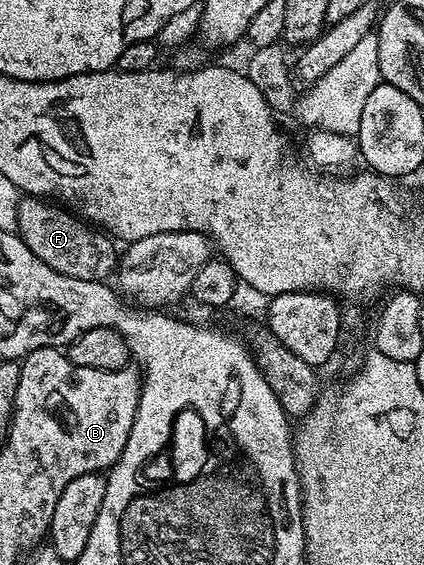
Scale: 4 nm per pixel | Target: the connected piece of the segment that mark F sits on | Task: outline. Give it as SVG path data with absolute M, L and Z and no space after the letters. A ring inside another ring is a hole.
M26 197L19 202L16 234L26 248L40 257L44 265L54 267L56 273L83 279L86 284L109 280L116 267L111 236L95 229L85 218L69 215L64 208L46 202L50 201L42 197Z

